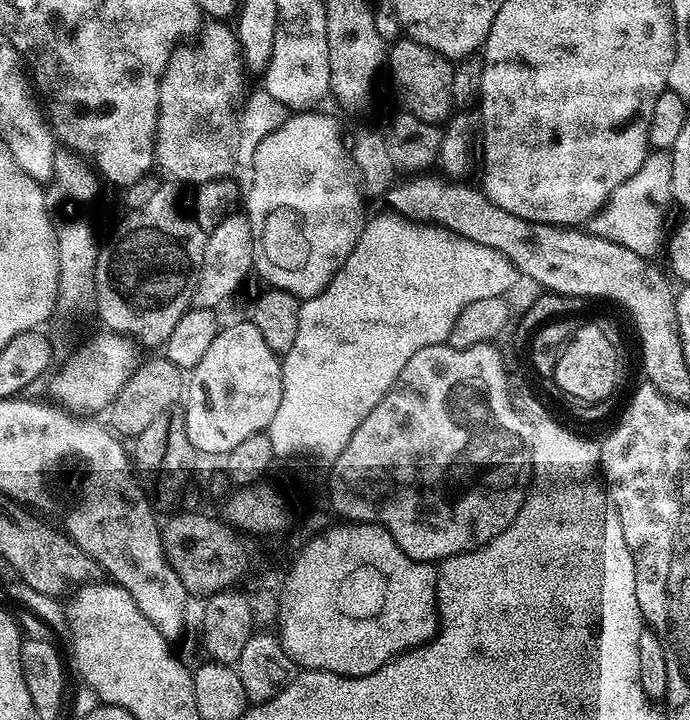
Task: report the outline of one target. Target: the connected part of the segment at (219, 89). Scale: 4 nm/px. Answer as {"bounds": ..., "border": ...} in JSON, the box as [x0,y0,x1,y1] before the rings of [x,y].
{"bounds":[156,22,246,186],"border":[[[208,22],[203,25],[199,40],[200,50],[182,48],[174,52],[160,79],[160,118],[156,126],[158,168],[189,186],[233,175],[242,101],[246,96],[246,65],[235,31],[227,23]]]}

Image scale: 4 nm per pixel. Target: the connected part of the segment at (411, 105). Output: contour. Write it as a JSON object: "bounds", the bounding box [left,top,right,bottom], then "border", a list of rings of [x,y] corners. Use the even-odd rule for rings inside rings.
{"bounds":[386,38,454,124],"border":[[[407,38],[398,39],[386,52],[386,68],[387,71],[392,71],[392,88],[400,99],[399,107],[411,116],[417,116],[431,124],[447,121],[454,112],[453,67],[453,61],[448,57],[422,46],[422,42]]]}

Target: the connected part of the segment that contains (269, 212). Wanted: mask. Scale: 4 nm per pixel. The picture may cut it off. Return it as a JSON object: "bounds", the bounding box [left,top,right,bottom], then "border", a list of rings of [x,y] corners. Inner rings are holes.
{"bounds":[246,110,366,301],"border":[[[300,110],[291,115],[284,125],[276,129],[274,133],[262,140],[254,154],[253,164],[250,167],[252,174],[252,189],[247,189],[246,204],[248,200],[248,208],[246,207],[246,215],[250,222],[250,230],[252,231],[252,241],[254,242],[254,265],[255,275],[261,276],[265,280],[265,285],[273,288],[281,288],[290,294],[294,294],[301,301],[308,300],[317,294],[330,283],[334,278],[334,274],[344,265],[346,258],[350,258],[350,254],[354,250],[354,246],[358,242],[358,238],[362,238],[362,230],[366,223],[366,215],[364,216],[364,200],[365,193],[362,191],[360,178],[353,164],[350,155],[349,145],[346,143],[346,136],[340,133],[340,124],[332,116],[327,116],[321,110]]]}

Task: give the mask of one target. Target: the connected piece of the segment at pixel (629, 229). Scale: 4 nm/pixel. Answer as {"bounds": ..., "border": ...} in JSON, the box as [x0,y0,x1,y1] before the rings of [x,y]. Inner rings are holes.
{"bounds":[594,152,672,258],"border":[[[656,152],[650,154],[642,162],[642,166],[633,176],[628,178],[622,186],[618,186],[618,190],[612,192],[611,199],[598,212],[594,218],[595,235],[604,236],[610,242],[618,242],[622,246],[626,246],[626,250],[634,250],[634,254],[645,258],[655,257],[656,246],[661,245],[660,232],[662,230],[662,206],[665,201],[668,202],[672,186],[672,159],[671,155],[666,152]]]}

